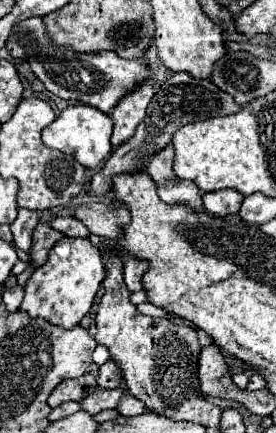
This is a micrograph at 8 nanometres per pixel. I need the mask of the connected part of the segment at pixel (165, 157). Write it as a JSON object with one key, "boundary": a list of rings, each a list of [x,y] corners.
{"boundary":[[[166,147],[166,151],[160,151],[154,159],[150,159],[150,167],[148,167],[148,175],[156,181],[156,183],[170,183],[170,181],[180,181],[178,177],[174,177],[172,171],[172,163],[174,163],[174,147]]]}

